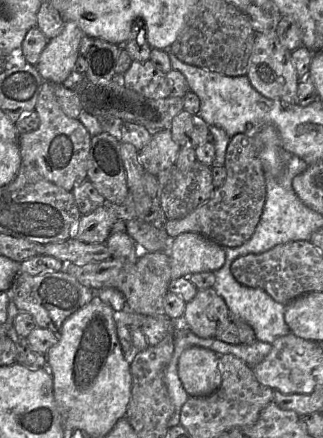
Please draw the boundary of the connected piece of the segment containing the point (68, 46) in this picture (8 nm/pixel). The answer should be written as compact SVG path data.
M65 20L63 30L59 35L48 40L36 69L41 77L53 84L63 84L72 71L79 53L83 37L82 30L71 20Z

